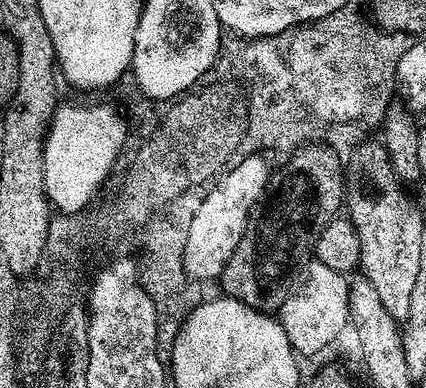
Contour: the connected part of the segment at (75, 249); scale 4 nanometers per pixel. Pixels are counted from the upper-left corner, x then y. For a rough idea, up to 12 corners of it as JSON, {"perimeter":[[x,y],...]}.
{"perimeter":[[232,36],[172,102],[137,97],[66,260],[142,246],[140,285],[187,316],[202,200],[301,141],[265,38]]}

